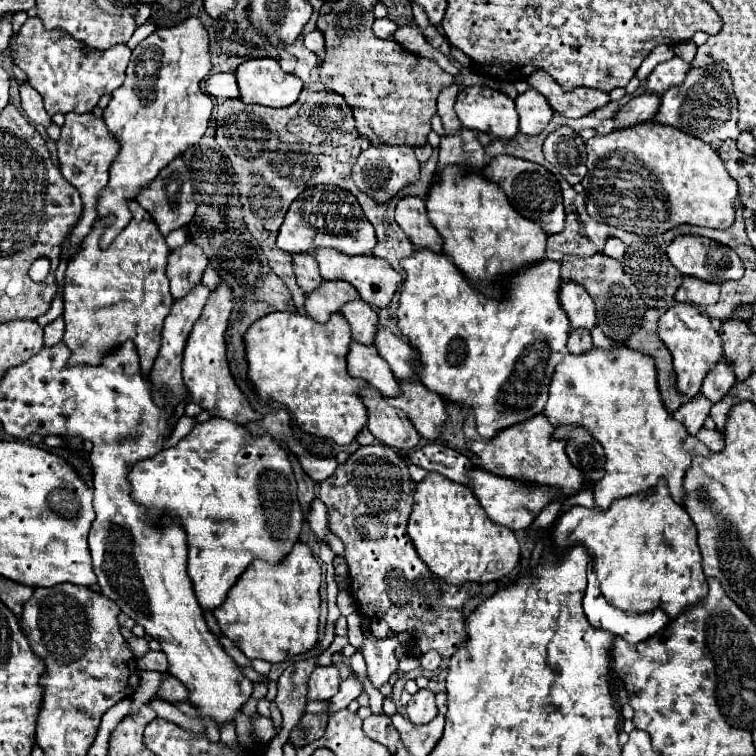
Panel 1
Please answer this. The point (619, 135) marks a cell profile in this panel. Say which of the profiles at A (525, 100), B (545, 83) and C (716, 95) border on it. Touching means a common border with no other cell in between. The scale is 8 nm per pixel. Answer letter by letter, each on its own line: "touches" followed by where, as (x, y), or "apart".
A: apart
B: apart
C: touches (682, 131)

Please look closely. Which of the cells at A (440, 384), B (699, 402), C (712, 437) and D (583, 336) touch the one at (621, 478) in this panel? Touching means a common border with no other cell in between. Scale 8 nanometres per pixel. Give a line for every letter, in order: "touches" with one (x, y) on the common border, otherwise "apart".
A: touches (550, 381)
B: touches (683, 425)
C: touches (702, 443)
D: touches (580, 352)

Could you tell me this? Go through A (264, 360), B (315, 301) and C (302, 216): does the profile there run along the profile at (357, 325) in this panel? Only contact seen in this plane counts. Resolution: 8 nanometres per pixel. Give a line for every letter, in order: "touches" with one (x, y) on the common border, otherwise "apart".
A: touches (349, 324)
B: touches (347, 303)
C: apart

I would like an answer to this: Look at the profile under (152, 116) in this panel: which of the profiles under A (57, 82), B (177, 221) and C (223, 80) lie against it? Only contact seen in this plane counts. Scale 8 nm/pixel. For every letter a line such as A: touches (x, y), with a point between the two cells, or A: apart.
A: touches (124, 73)
B: touches (156, 175)
C: touches (205, 90)

